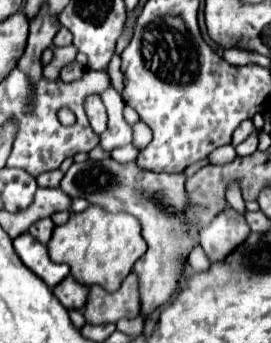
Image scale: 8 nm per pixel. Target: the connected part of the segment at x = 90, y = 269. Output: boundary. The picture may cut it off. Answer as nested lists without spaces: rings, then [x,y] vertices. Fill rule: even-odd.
[[[90,204],[84,212],[70,214],[70,220],[56,226],[48,242],[48,252],[54,262],[70,266],[70,274],[82,284],[100,284],[106,290],[118,290],[120,282],[132,272],[136,260],[146,252],[146,242],[140,234],[140,224],[130,214],[112,214],[102,206]]]

